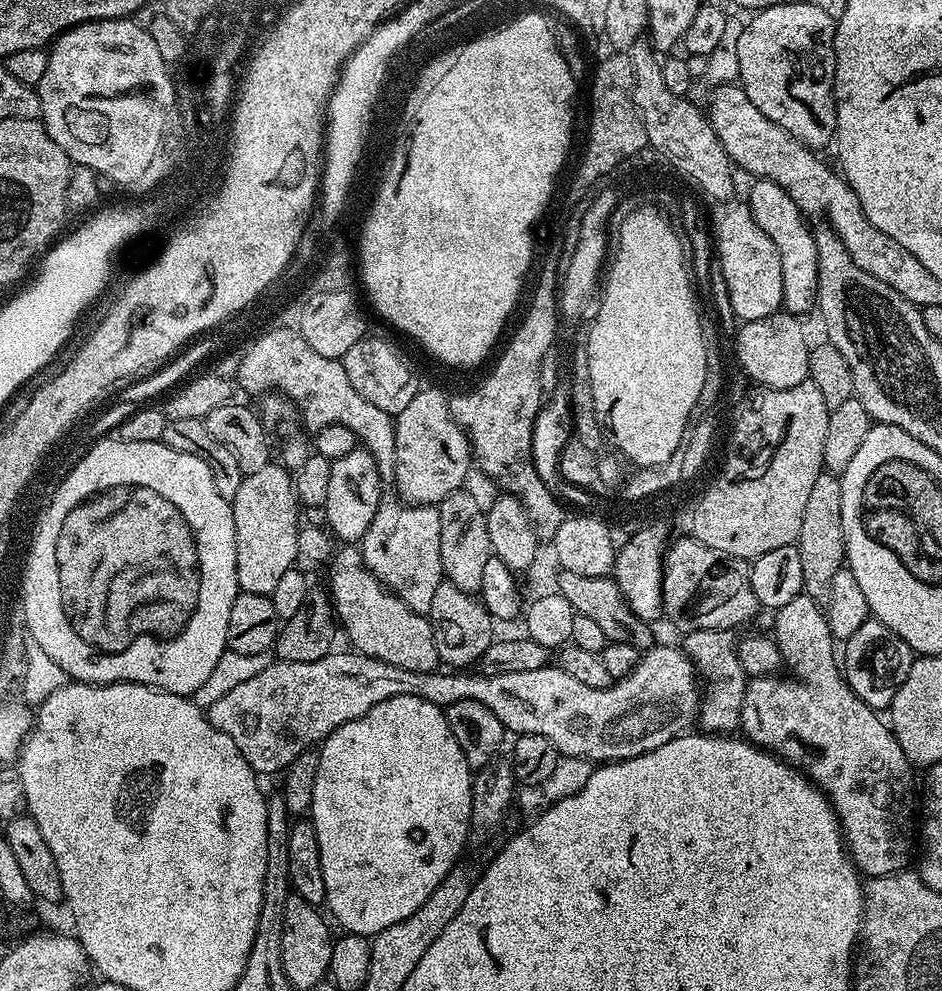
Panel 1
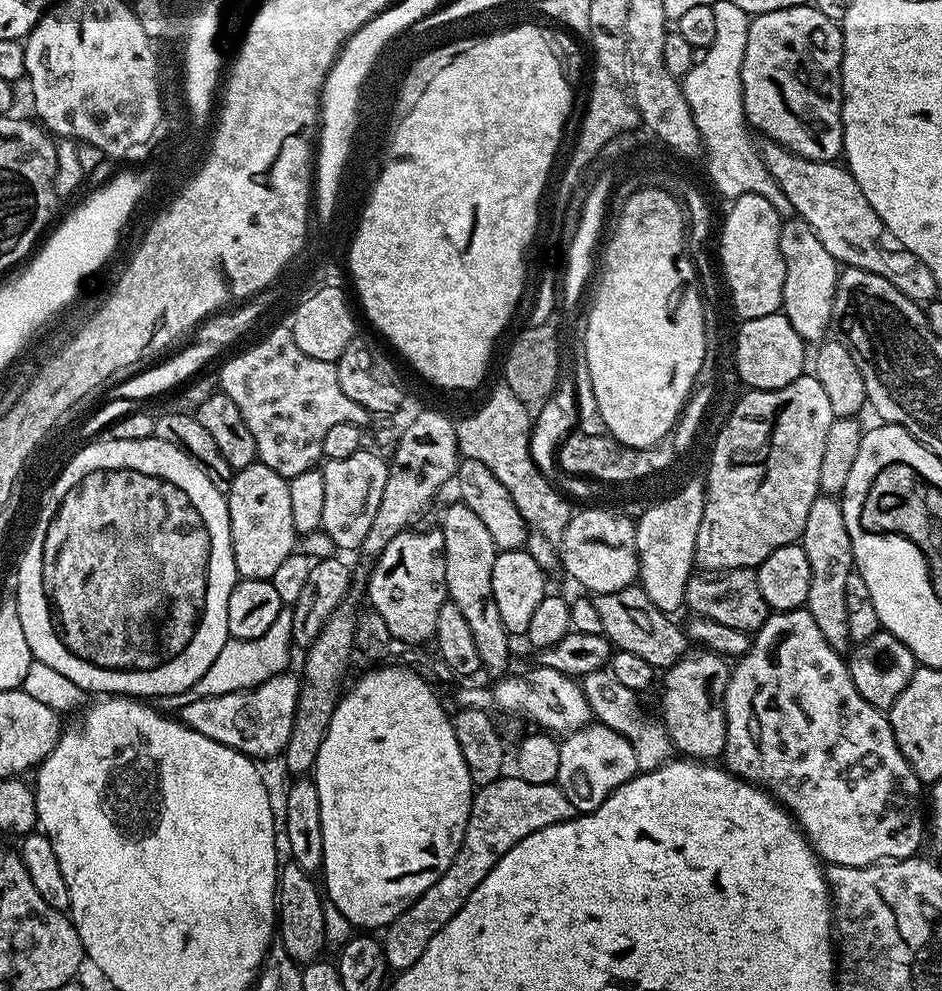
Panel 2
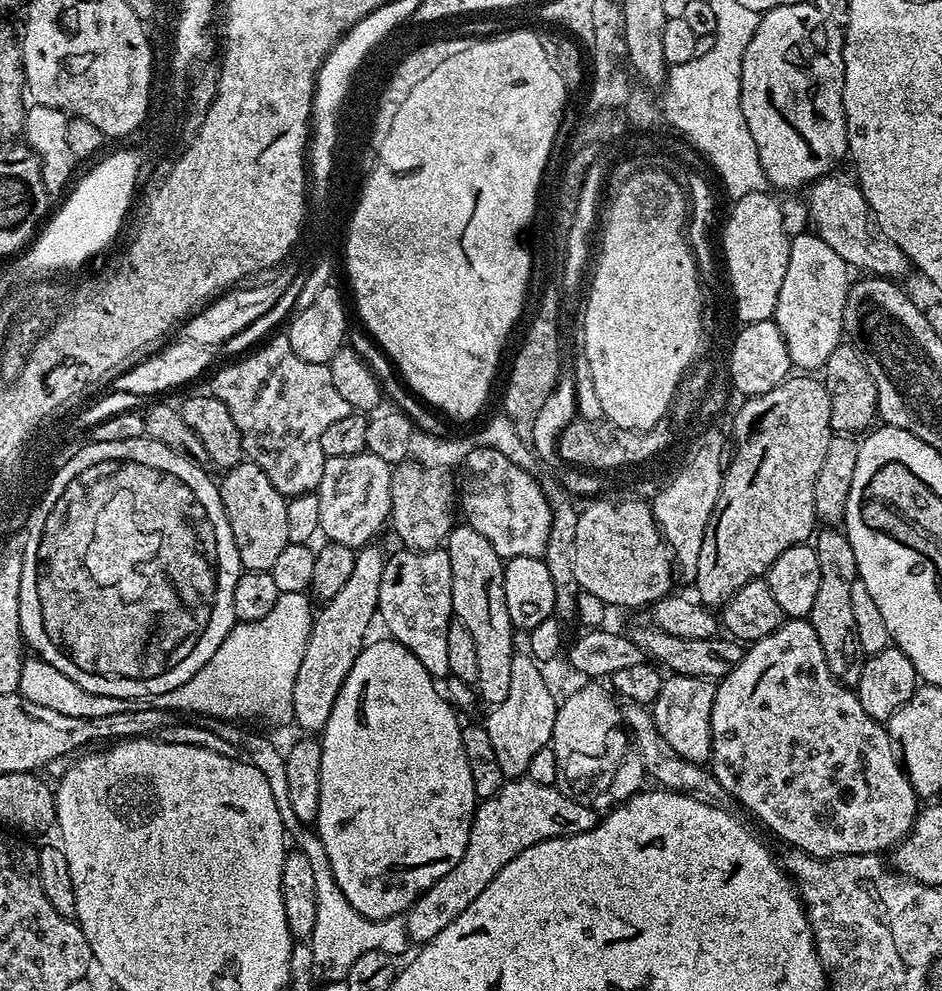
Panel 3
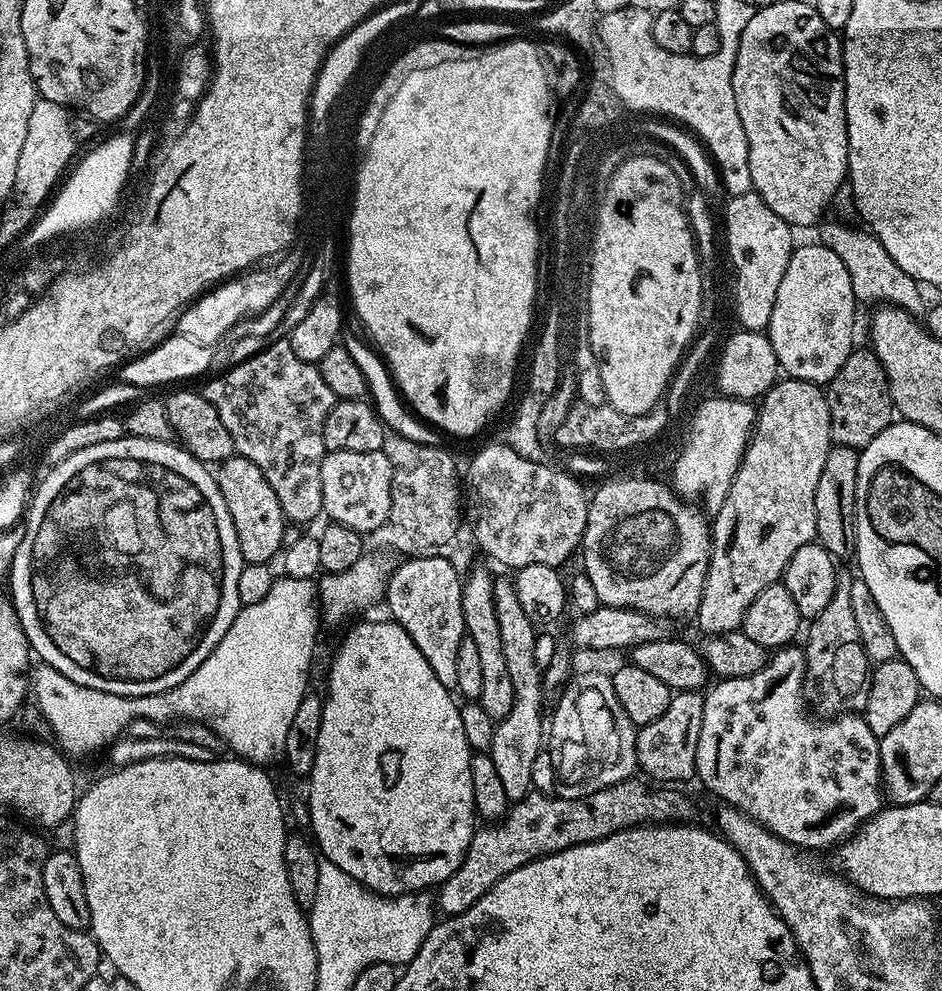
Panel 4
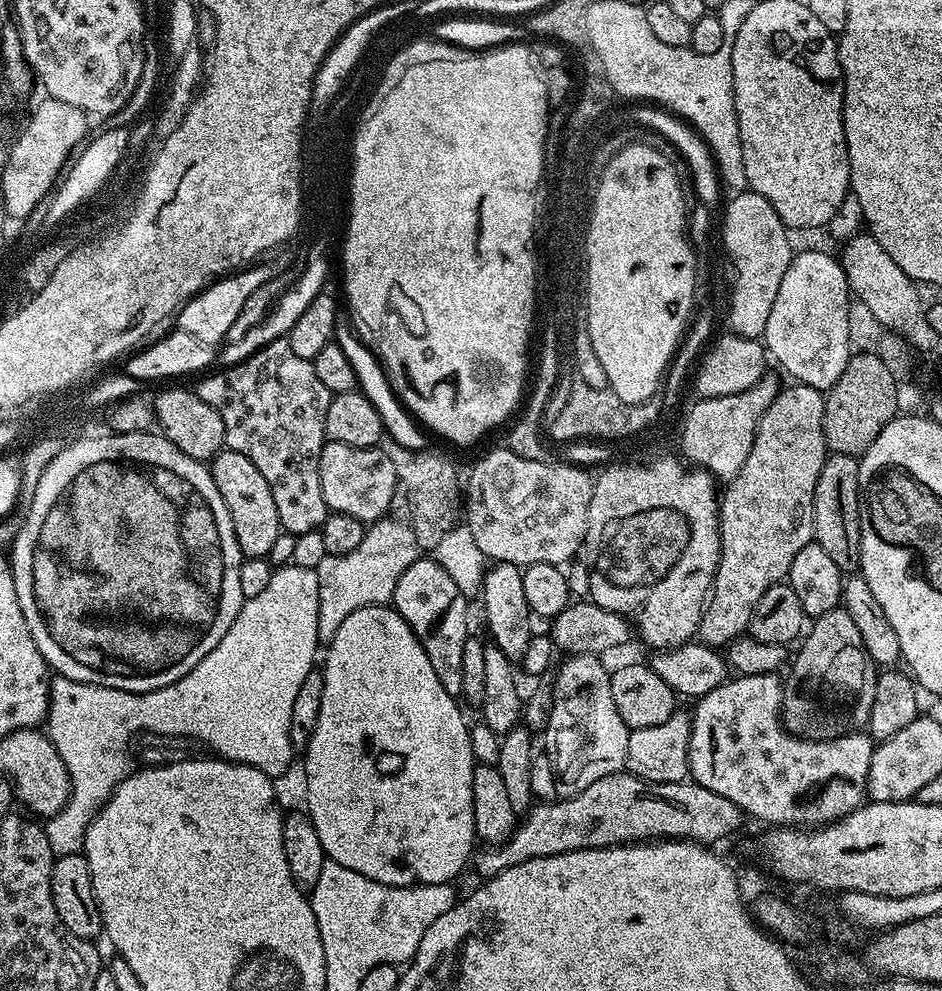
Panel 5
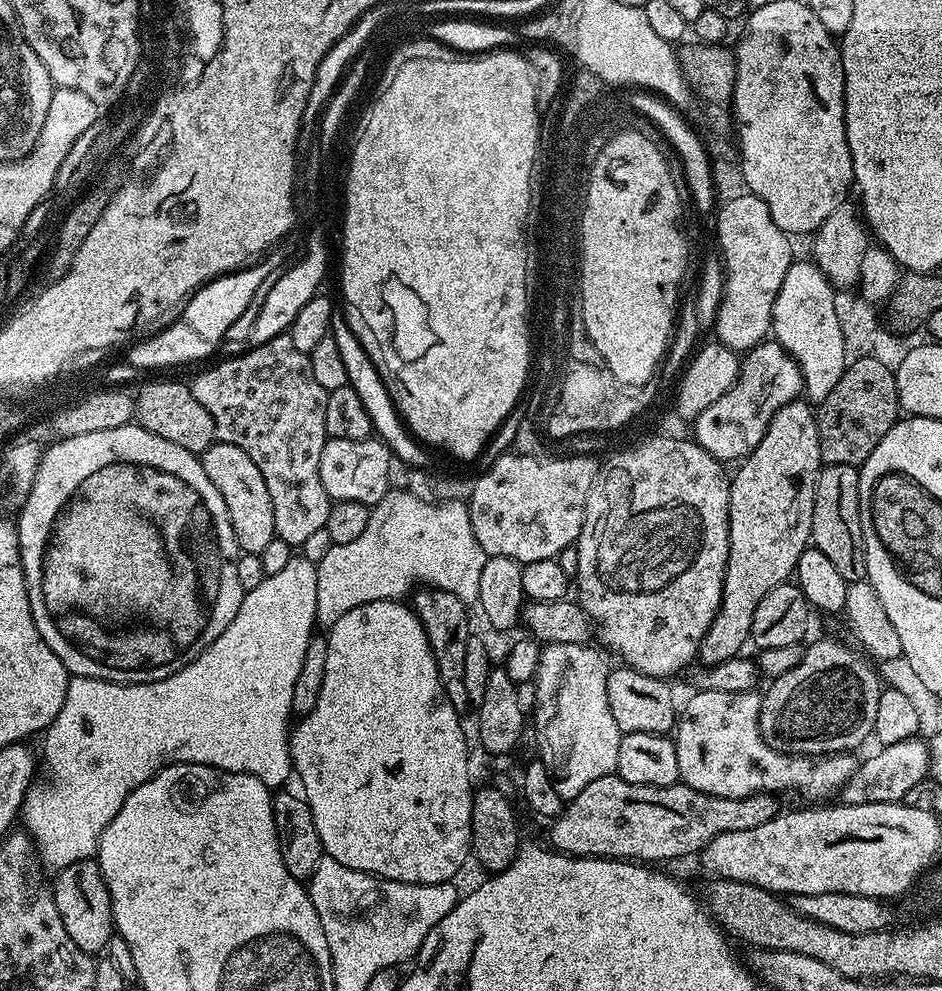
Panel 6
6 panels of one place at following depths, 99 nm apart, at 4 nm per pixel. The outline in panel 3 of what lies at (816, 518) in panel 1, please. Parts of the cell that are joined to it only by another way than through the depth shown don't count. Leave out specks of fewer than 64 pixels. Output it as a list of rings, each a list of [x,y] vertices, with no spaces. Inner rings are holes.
[[[835,527],[823,529],[820,537],[814,540],[814,547],[818,554],[820,577],[818,578],[818,595],[814,598],[814,606],[807,619],[814,626],[814,634],[822,642],[822,650],[828,659],[830,670],[836,677],[844,678],[848,671],[855,669],[858,664],[860,644],[856,641],[856,627],[854,626],[854,610],[850,606],[850,589],[858,579],[856,575],[856,559],[854,546],[850,546],[847,535]]]

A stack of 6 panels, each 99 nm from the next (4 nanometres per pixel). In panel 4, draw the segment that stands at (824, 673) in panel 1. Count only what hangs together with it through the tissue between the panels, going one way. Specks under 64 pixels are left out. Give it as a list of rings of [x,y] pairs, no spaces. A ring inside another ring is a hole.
[[[800,646],[778,648],[771,653],[766,666],[750,678],[734,678],[713,683],[703,693],[702,734],[698,734],[698,754],[696,755],[696,776],[725,805],[742,810],[747,816],[769,828],[774,835],[786,842],[795,844],[801,850],[807,848],[828,848],[839,845],[848,839],[860,825],[872,819],[886,804],[886,793],[882,787],[880,774],[880,741],[870,730],[870,726],[860,714],[841,714],[831,718],[817,718],[806,711],[804,698],[804,649]]]

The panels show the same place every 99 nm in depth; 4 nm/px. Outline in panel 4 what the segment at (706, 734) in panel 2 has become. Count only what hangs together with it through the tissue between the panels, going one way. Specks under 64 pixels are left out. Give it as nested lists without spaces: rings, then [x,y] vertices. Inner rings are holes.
[[[678,692],[662,718],[643,725],[636,734],[636,762],[639,771],[653,776],[656,782],[676,782],[696,776],[698,734],[702,734],[702,710],[704,698],[700,692]]]

